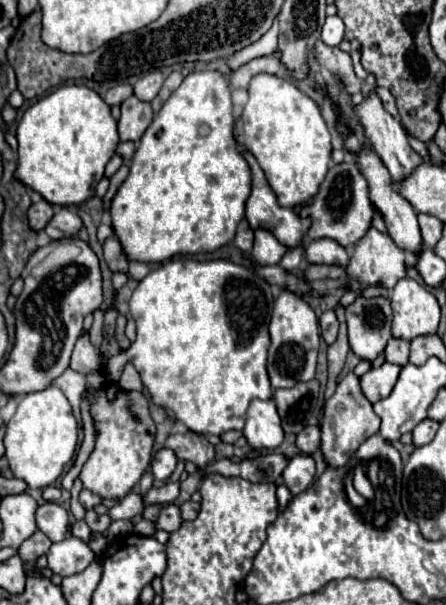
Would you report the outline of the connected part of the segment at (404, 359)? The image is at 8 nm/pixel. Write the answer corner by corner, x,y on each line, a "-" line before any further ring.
392,337
386,345
386,361
388,363
396,363
396,365
406,365
408,363
408,355
410,355
410,341
404,339
396,339

